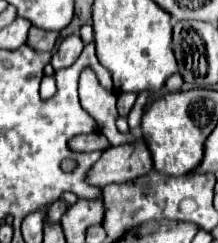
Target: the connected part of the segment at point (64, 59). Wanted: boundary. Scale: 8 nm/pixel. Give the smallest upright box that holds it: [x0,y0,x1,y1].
[52,34,84,70]

